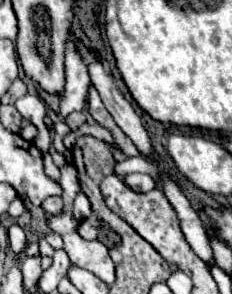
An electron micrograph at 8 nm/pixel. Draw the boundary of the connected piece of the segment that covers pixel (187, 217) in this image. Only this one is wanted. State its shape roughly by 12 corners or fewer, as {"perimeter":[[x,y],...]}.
{"perimeter":[[162,174],[172,202],[192,250],[212,262],[208,234],[180,188]]}

